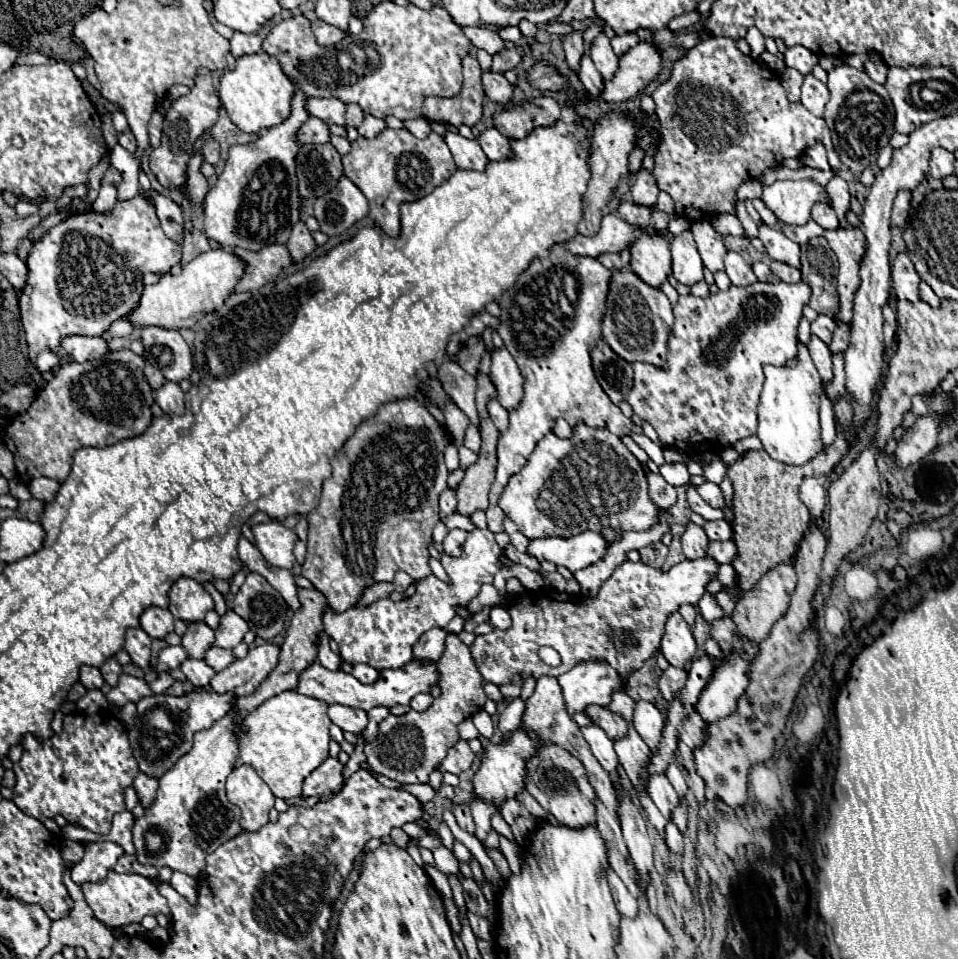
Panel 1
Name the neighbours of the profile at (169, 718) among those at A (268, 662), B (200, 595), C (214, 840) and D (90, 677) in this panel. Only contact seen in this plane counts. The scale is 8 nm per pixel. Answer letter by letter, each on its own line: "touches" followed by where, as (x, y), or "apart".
A: touches (221, 692)
B: apart
C: touches (193, 741)
D: apart

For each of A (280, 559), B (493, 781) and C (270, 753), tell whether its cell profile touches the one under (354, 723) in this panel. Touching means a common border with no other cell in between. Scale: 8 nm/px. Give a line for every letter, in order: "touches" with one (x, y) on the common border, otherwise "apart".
A: apart
B: apart
C: touches (328, 715)

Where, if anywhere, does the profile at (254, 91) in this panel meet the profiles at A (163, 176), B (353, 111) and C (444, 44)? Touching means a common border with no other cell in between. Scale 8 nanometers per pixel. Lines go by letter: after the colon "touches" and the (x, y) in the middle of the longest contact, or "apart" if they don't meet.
A: touches (218, 97)
B: apart
C: touches (281, 68)

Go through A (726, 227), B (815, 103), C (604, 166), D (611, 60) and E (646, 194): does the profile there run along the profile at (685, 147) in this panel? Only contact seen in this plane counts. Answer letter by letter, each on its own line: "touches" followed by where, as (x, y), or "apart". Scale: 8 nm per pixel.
A: touches (721, 214)
B: touches (809, 111)
C: apart
D: apart
E: touches (655, 181)

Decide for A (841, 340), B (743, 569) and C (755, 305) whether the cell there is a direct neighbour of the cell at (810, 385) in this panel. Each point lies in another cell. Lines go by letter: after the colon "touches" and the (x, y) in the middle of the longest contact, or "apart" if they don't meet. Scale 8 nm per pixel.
A: apart
B: touches (789, 464)
C: touches (761, 390)

